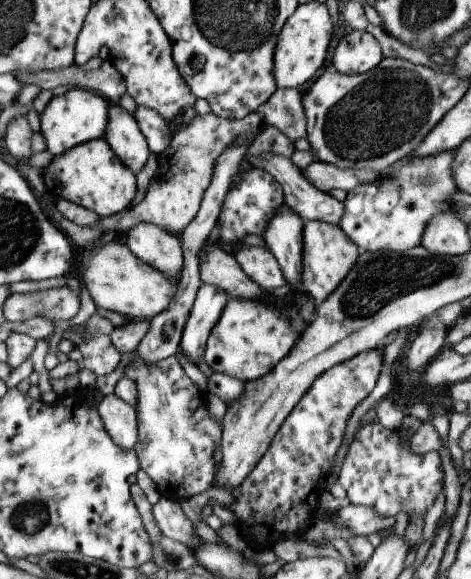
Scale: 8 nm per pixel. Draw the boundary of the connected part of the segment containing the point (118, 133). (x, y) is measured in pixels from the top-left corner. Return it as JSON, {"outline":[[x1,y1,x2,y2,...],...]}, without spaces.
{"outline":[[109,105,108,127,104,134,106,142,116,156,134,172,144,168,150,158,150,149,136,119,126,109,118,105]]}

